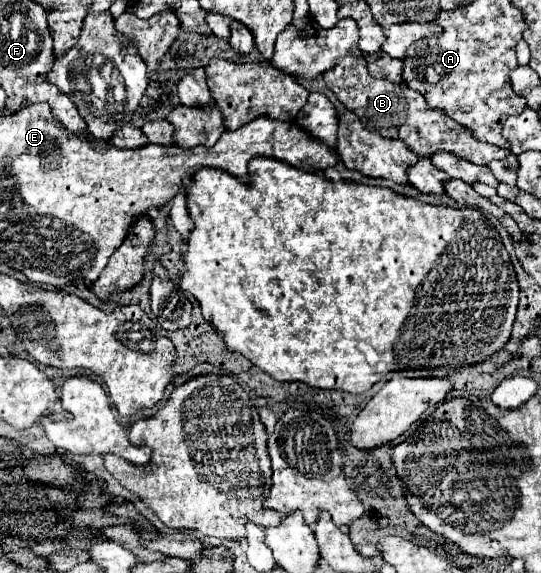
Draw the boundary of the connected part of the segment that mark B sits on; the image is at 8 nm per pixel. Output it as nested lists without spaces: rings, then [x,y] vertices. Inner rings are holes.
[[[348,55],[344,59],[338,59],[336,65],[322,77],[326,85],[336,93],[336,97],[344,103],[344,107],[356,111],[366,129],[376,131],[382,137],[400,139],[422,157],[430,157],[436,151],[450,151],[472,163],[490,163],[494,159],[506,159],[506,155],[510,153],[508,149],[474,141],[472,133],[466,133],[466,129],[458,127],[456,121],[450,121],[440,109],[430,109],[426,105],[426,99],[406,85],[396,85],[386,79],[370,77],[364,57]]]

